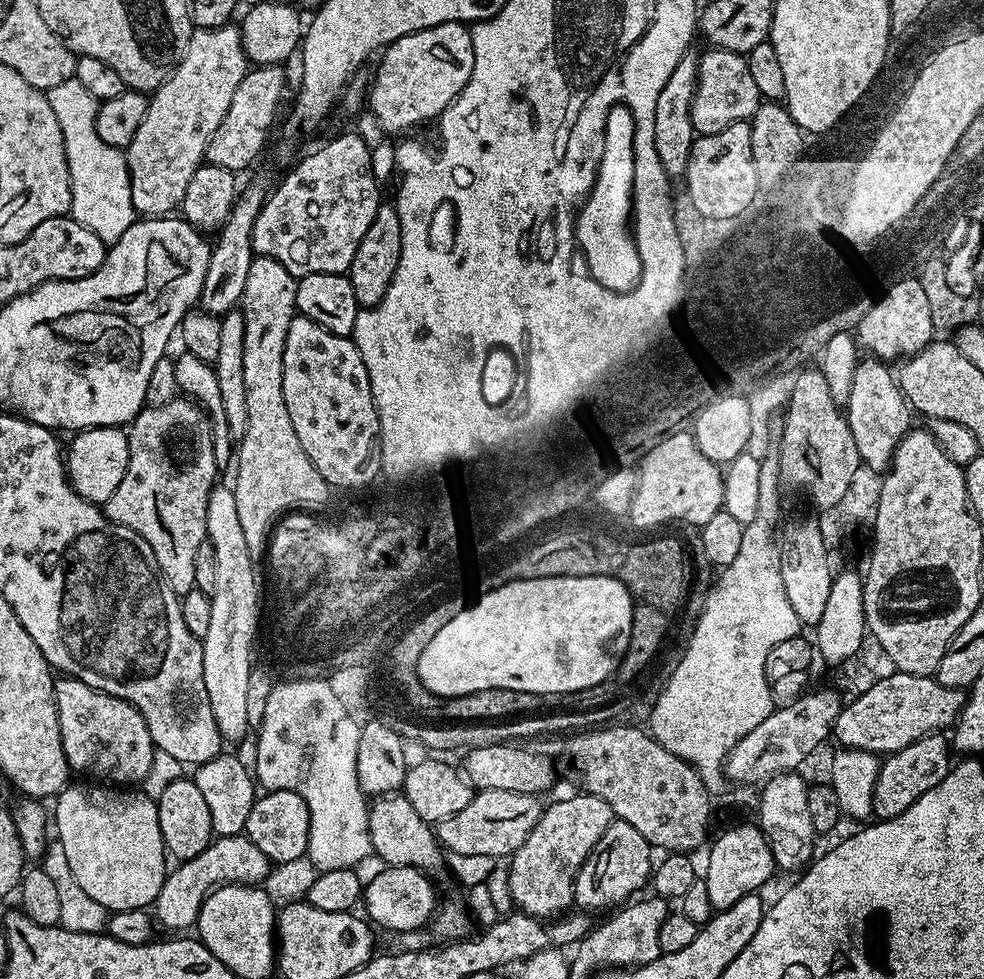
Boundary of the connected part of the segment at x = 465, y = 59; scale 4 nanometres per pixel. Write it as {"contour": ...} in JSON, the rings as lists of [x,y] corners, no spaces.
{"contour":[[[455,20],[442,22],[438,26],[430,26],[426,30],[418,30],[414,34],[406,34],[383,49],[379,57],[380,65],[372,76],[372,84],[366,88],[366,104],[378,118],[378,126],[386,134],[392,132],[408,132],[427,120],[435,121],[462,94],[466,82],[470,82],[470,74],[474,70],[474,42],[467,23]]]}

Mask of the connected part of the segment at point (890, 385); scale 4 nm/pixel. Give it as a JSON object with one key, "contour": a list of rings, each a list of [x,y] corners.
{"contour":[[[860,358],[856,361],[854,380],[850,382],[850,394],[846,415],[850,434],[854,434],[854,446],[858,446],[860,463],[865,469],[883,474],[892,462],[898,442],[913,427],[913,409],[910,407],[897,377],[887,363],[875,358]]]}

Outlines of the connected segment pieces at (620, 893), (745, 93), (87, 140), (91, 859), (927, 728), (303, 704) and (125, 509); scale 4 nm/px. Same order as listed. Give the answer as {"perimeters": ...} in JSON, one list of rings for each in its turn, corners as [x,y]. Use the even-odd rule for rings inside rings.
{"perimeters":[[[[613,819],[612,825],[598,838],[594,850],[582,862],[574,882],[572,895],[575,907],[589,913],[603,908],[616,910],[637,895],[640,887],[649,883],[654,867],[654,849],[651,844],[630,826],[630,822]],[[589,908],[589,909],[588,909]],[[592,911],[592,912],[591,912]]],[[[712,48],[700,56],[696,89],[690,106],[690,122],[697,134],[718,134],[718,130],[726,130],[726,126],[734,122],[751,121],[760,103],[762,97],[750,75],[747,55],[725,48]]],[[[75,78],[61,82],[60,85],[47,89],[46,95],[54,114],[58,114],[58,126],[62,126],[66,162],[70,170],[70,194],[72,195],[70,215],[72,219],[82,222],[82,226],[94,230],[98,234],[98,238],[102,238],[105,246],[109,245],[112,233],[110,234],[106,228],[116,228],[115,230],[125,232],[130,230],[130,226],[138,219],[136,207],[130,198],[128,157],[121,149],[110,146],[106,142],[102,142],[102,138],[98,138],[98,130],[96,129],[98,102],[94,98],[94,94],[90,94],[90,90],[86,90],[86,86],[82,86],[82,82],[78,82]]],[[[88,782],[80,783],[84,784],[69,783],[64,791],[59,793],[54,800],[54,803],[56,803],[56,816],[54,812],[54,836],[62,844],[63,849],[66,850],[66,862],[69,863],[70,872],[74,880],[82,890],[90,894],[95,902],[100,902],[109,913],[121,912],[122,910],[138,910],[139,908],[145,910],[151,909],[155,905],[158,894],[162,890],[162,882],[166,875],[166,867],[164,868],[166,853],[164,843],[162,842],[162,830],[158,826],[158,810],[156,809],[155,799],[149,797],[143,790],[121,790],[116,786],[93,786]]],[[[894,671],[851,699],[849,704],[847,701],[841,707],[836,718],[834,740],[836,738],[837,745],[891,754],[910,746],[910,742],[918,742],[918,738],[931,732],[951,729],[960,718],[966,696],[959,688],[942,686],[935,675],[919,676]]],[[[285,679],[285,684],[277,683],[269,697],[266,698],[266,712],[262,717],[262,724],[256,736],[256,768],[254,764],[254,776],[258,781],[261,789],[273,792],[274,790],[290,790],[294,794],[298,794],[298,798],[302,798],[306,802],[306,810],[310,814],[310,834],[308,835],[308,851],[307,859],[313,860],[317,864],[320,872],[326,870],[334,870],[335,868],[356,868],[360,866],[367,856],[373,855],[372,843],[370,842],[370,834],[368,833],[368,805],[364,792],[360,788],[360,783],[356,777],[356,763],[358,762],[358,738],[360,737],[360,728],[354,725],[353,720],[346,714],[345,707],[338,702],[337,695],[333,693],[328,685],[327,679]]],[[[187,398],[141,408],[127,429],[130,458],[126,474],[122,474],[118,490],[102,505],[105,516],[130,526],[150,542],[165,582],[179,597],[196,587],[194,554],[207,537],[206,506],[218,484],[214,433],[208,419],[209,413]]]]}

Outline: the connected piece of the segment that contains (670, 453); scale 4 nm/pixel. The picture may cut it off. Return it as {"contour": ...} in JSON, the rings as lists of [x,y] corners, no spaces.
{"contour":[[[691,431],[668,434],[646,453],[638,465],[630,519],[640,528],[656,528],[671,520],[702,526],[721,512],[723,506],[724,472],[721,465],[698,450]]]}

